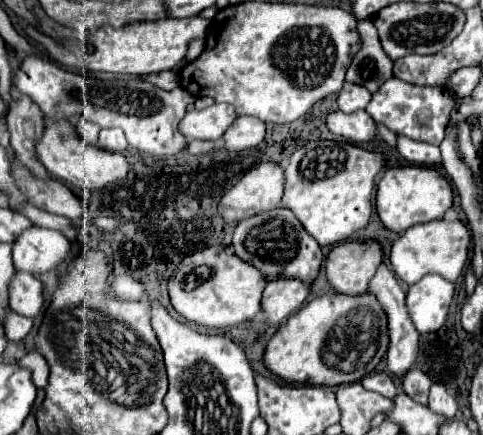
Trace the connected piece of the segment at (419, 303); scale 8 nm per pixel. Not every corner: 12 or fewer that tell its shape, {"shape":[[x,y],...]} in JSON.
{"shape":[[428,274],[408,288],[406,308],[420,334],[446,322],[454,284]]}

